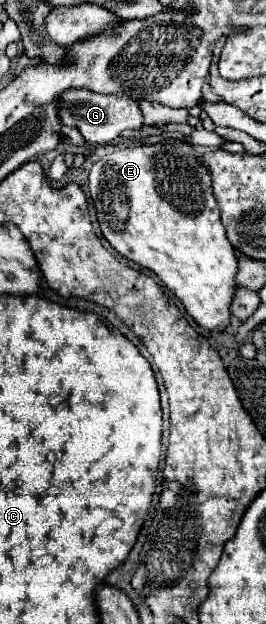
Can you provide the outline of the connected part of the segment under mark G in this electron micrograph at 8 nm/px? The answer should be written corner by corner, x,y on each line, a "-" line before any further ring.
70,88
68,92
60,94
60,122
64,126
72,126
80,130
80,134
88,144
100,146
100,144
110,144
126,128
130,130
142,128
142,112
136,100
132,100
130,96
96,94
96,92
88,92
86,88

